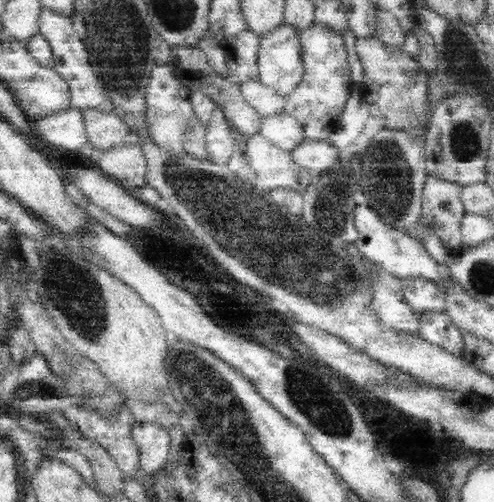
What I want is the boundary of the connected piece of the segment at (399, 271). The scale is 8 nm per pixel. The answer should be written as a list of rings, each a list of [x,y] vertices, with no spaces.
[[[366,204],[357,205],[354,210],[356,211],[357,228],[357,239],[354,244],[358,245],[362,255],[378,263],[400,281],[408,278],[420,278],[426,282],[431,282],[446,294],[452,294],[456,290],[457,280],[452,276],[450,267],[433,260],[423,241],[408,234],[404,229],[388,223],[382,219],[378,212],[368,208]]]

